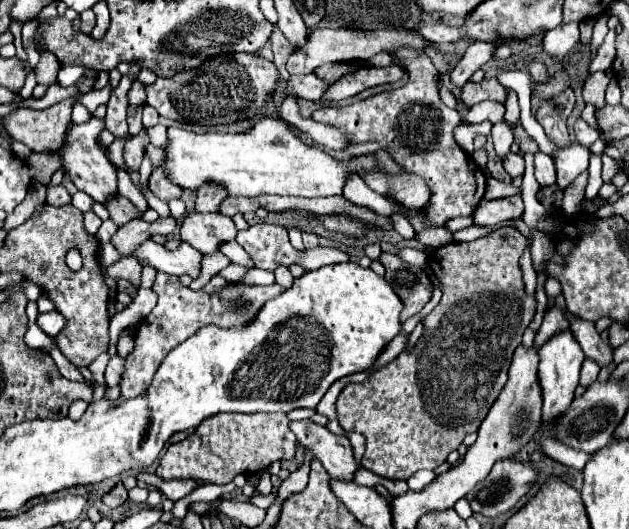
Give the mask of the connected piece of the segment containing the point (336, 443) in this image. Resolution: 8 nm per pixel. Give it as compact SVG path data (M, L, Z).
M312 420L290 422L290 428L296 440L322 462L332 478L352 480L358 466L352 456L352 446L344 436L336 436L326 426L314 424Z

